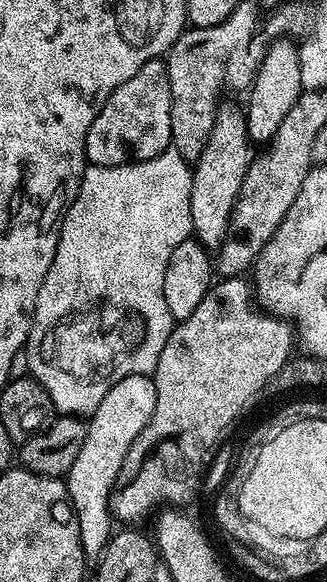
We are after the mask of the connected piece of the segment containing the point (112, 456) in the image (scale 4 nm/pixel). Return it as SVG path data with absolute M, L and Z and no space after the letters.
M132 373L119 379L119 383L115 383L107 395L103 395L99 407L95 407L88 418L85 426L87 439L83 439L79 459L71 463L67 484L79 523L81 546L90 562L101 560L101 554L105 552L109 538L115 532L115 518L109 511L109 500L123 467L123 459L127 459L127 451L131 451L131 443L139 439L143 427L151 423L151 415L155 415L155 383L152 376Z

